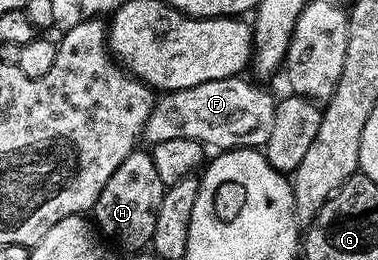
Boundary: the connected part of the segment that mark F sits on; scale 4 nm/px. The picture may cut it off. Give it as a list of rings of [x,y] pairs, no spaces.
[[[242,76],[220,78],[212,82],[200,82],[200,86],[188,86],[184,90],[167,92],[154,101],[152,114],[142,135],[147,145],[169,142],[171,138],[188,138],[207,149],[227,148],[261,149],[268,142],[276,117],[276,100],[270,97],[253,79]]]

